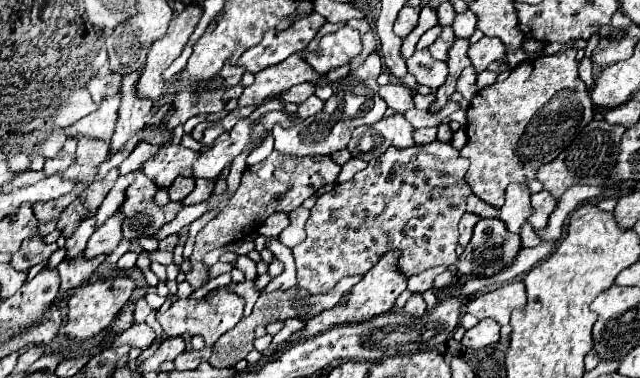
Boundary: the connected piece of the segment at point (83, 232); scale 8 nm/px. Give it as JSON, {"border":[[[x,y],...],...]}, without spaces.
{"border":[[[89,217],[89,219],[85,219],[77,229],[75,229],[75,233],[67,239],[67,243],[65,243],[65,247],[67,247],[67,257],[77,257],[79,253],[83,253],[83,249],[87,247],[87,241],[89,241],[89,237],[95,233],[95,219],[93,217]]]}

